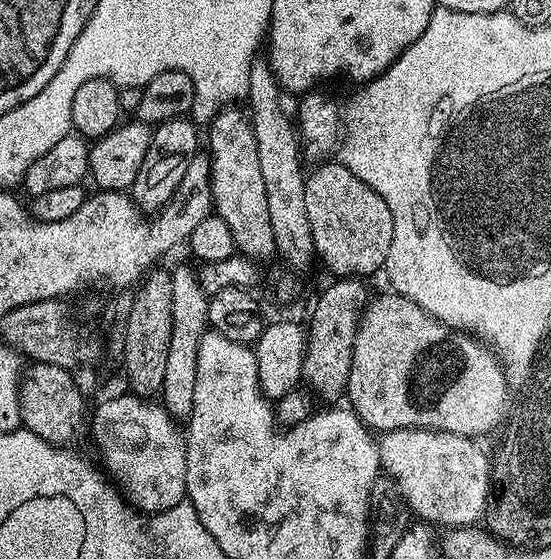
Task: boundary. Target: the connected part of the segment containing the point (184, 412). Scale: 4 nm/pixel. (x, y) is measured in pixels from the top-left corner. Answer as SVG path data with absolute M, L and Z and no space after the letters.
M193 266L173 268L170 276L172 277L172 342L168 345L168 361L164 368L164 385L160 392L160 402L171 419L186 421L192 413L192 401L196 398L196 353L200 353L200 341L210 327L208 321L210 296L204 293L198 280L198 272Z

